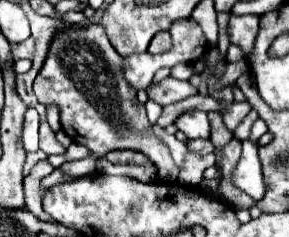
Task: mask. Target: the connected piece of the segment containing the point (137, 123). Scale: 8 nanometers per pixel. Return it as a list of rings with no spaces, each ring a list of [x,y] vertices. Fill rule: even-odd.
[[[92,24],[82,30],[72,28],[54,38],[48,58],[44,62],[44,68],[40,70],[40,74],[34,80],[34,94],[36,94],[38,102],[42,102],[44,106],[58,104],[60,106],[60,122],[62,122],[64,132],[72,138],[72,142],[78,142],[90,150],[90,154],[86,158],[60,166],[64,176],[78,178],[78,176],[86,176],[86,174],[94,172],[96,160],[106,156],[112,150],[138,150],[138,152],[146,154],[158,166],[162,180],[176,180],[178,166],[172,162],[168,148],[154,136],[152,124],[146,118],[146,110],[136,100],[136,90],[122,76],[122,56],[118,56],[118,52],[112,48],[112,44],[100,24],[98,26]]]

